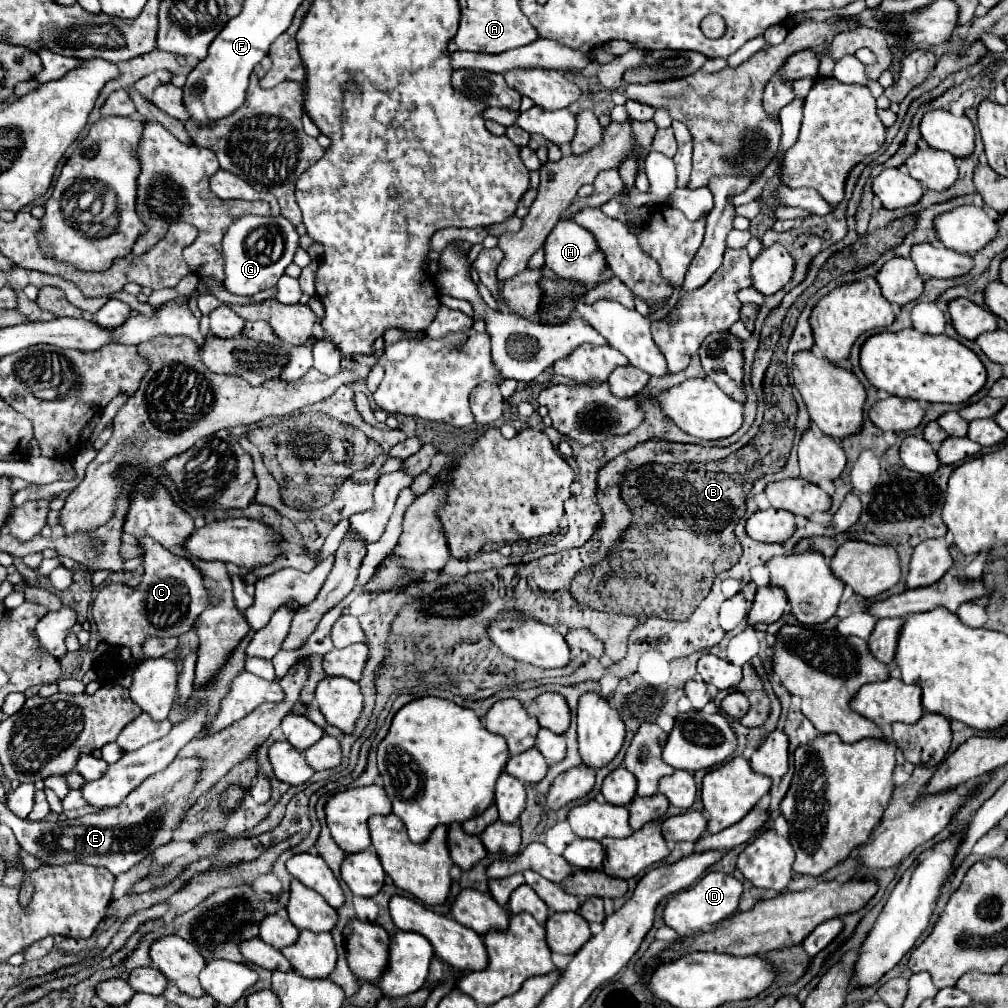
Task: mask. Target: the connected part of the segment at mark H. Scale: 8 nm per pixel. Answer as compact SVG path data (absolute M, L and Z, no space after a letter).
M558 221L558 225L552 229L544 243L546 251L546 267L552 269L560 279L574 281L578 285L584 285L586 289L592 289L604 281L604 273L608 269L608 263L604 261L604 253L600 253L600 245L592 233L584 231L584 227L576 225L574 221Z

